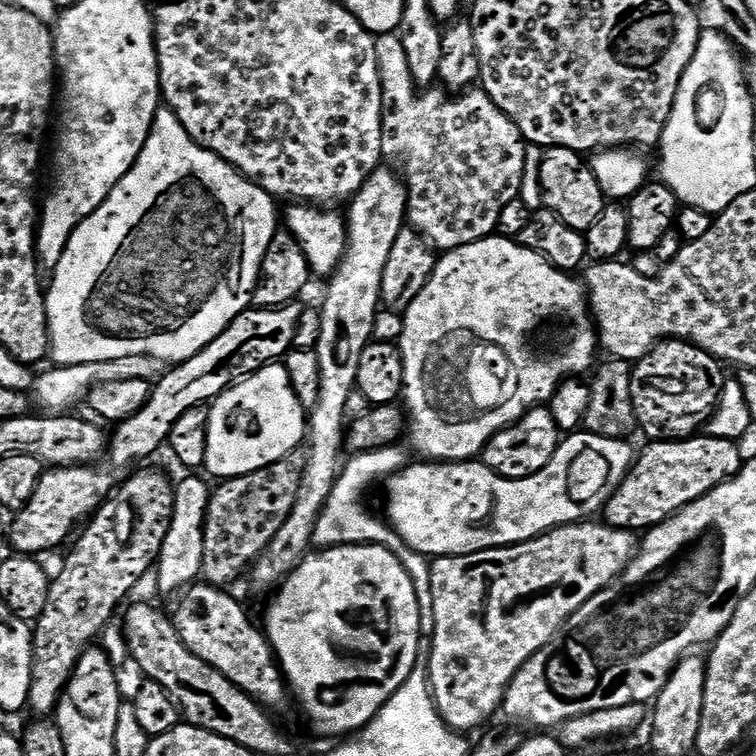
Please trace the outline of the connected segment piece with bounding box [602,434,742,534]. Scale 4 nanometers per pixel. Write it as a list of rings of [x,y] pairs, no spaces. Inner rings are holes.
[[[697,434],[689,436],[687,440],[653,440],[647,445],[644,453],[635,457],[628,476],[616,488],[616,493],[608,499],[602,509],[603,519],[611,528],[621,528],[627,532],[637,534],[669,520],[678,510],[685,508],[690,502],[710,494],[722,482],[734,478],[740,472],[742,461],[737,441]]]

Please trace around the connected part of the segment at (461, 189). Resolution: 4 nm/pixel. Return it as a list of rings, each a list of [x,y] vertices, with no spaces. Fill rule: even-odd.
[[[380,34],[376,36],[376,57],[378,58],[378,74],[380,75],[380,85],[382,86],[382,150],[387,159],[397,160],[402,179],[408,185],[408,215],[407,223],[415,231],[419,232],[433,249],[441,253],[449,252],[455,248],[466,246],[470,242],[484,240],[497,231],[499,218],[511,200],[517,199],[524,177],[524,167],[526,166],[526,141],[524,135],[514,126],[514,122],[505,112],[491,100],[483,90],[468,90],[457,95],[456,100],[456,120],[444,120],[444,104],[440,101],[439,87],[433,86],[423,92],[417,88],[414,78],[410,74],[410,66],[406,62],[406,50],[402,50],[402,42],[399,35]]]

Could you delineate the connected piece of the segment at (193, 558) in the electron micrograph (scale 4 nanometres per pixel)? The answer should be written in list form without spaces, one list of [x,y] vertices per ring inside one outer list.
[[[188,474],[181,484],[175,485],[172,521],[165,541],[162,542],[159,559],[154,565],[156,584],[164,596],[175,597],[183,593],[185,589],[201,579],[204,571],[204,527],[213,489],[210,484],[208,488],[209,481],[203,475],[202,477],[196,475],[200,474]]]

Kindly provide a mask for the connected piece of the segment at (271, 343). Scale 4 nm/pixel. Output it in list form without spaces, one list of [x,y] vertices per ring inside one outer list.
[[[293,302],[283,304],[281,308],[254,308],[249,306],[245,312],[238,314],[238,318],[234,318],[234,322],[230,322],[230,326],[226,326],[226,330],[222,330],[222,334],[218,334],[218,338],[214,338],[214,342],[210,342],[210,346],[206,346],[198,354],[194,354],[194,358],[169,367],[165,371],[168,373],[160,381],[155,381],[146,406],[142,406],[142,410],[138,410],[138,414],[119,421],[113,427],[116,429],[110,432],[110,439],[106,444],[106,459],[103,462],[69,464],[66,468],[49,467],[38,482],[33,496],[20,511],[15,513],[14,518],[16,518],[16,521],[12,524],[12,544],[16,548],[13,549],[17,553],[36,558],[41,555],[39,552],[48,552],[51,548],[58,547],[72,531],[75,533],[89,517],[99,511],[101,505],[113,495],[118,484],[116,479],[131,464],[136,464],[139,460],[154,455],[160,447],[163,446],[164,448],[169,443],[171,431],[174,430],[175,423],[178,422],[182,414],[194,410],[194,406],[199,404],[207,405],[215,400],[217,396],[222,395],[225,390],[231,388],[232,385],[240,383],[247,376],[253,376],[254,373],[262,370],[266,365],[283,361],[288,353],[293,351],[295,344],[292,343],[296,340],[296,331],[300,328],[300,319],[304,316],[302,305],[303,303]]]

